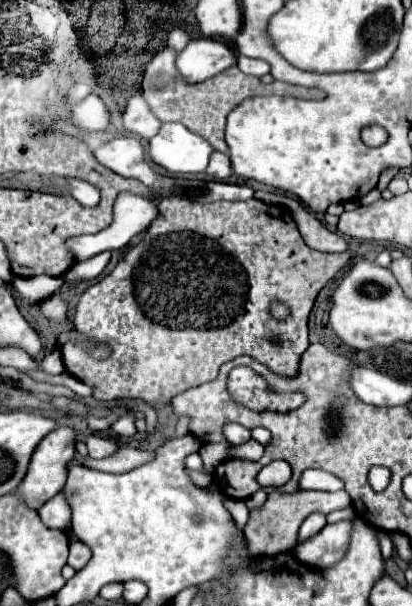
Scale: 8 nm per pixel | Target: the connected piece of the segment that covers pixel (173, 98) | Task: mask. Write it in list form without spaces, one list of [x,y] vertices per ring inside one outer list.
[[[165,48],[161,50],[147,66],[145,66],[145,78],[143,78],[143,98],[149,104],[153,116],[157,116],[161,122],[181,122],[187,126],[193,134],[203,136],[217,152],[227,152],[223,132],[225,132],[225,118],[231,110],[235,110],[245,98],[255,96],[267,96],[267,94],[281,94],[281,96],[305,96],[311,98],[311,92],[305,88],[289,86],[289,84],[261,84],[259,78],[241,74],[237,68],[227,68],[219,76],[213,76],[199,84],[185,84],[183,78],[175,72],[175,50]]]

